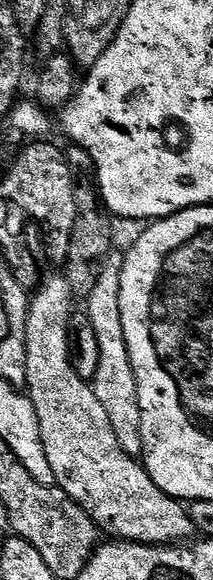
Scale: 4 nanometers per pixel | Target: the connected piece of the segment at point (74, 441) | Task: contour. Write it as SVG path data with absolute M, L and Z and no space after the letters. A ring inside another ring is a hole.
M63 275L43 285L29 302L24 388L33 400L35 415L39 415L39 435L57 488L71 495L91 515L102 534L113 536L110 538L133 541L137 545L188 542L195 533L188 508L177 498L168 497L151 479L144 464L119 447L111 419L107 419L107 410L95 399L92 384L75 371L69 357L69 320L75 312L73 288Z

